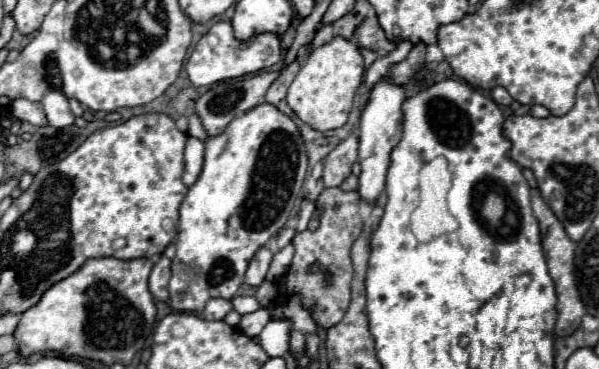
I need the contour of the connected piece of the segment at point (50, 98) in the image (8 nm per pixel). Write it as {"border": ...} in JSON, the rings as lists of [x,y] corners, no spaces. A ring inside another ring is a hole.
{"border":[[[47,89],[47,93],[43,95],[43,99],[39,103],[41,103],[41,107],[43,107],[45,115],[47,115],[47,123],[51,127],[65,129],[65,127],[73,125],[75,115],[71,113],[69,103],[67,103],[67,97],[63,97],[61,91]]]}

